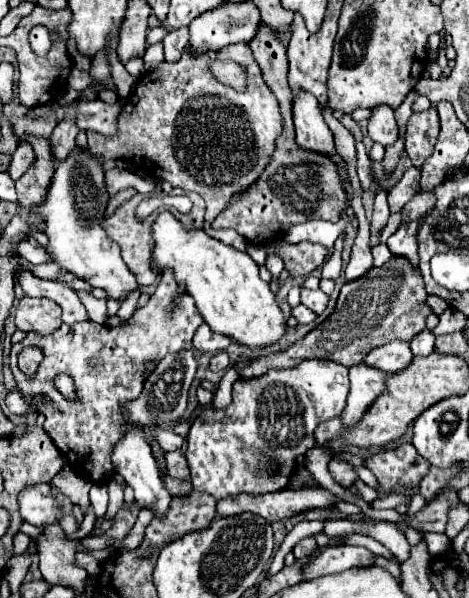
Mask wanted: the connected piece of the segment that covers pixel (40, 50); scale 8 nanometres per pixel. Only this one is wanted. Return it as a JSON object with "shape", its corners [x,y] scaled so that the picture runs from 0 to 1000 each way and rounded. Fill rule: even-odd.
{"shape":[[[104,52],[96,55],[66,55],[62,59],[62,69],[66,69],[66,79],[79,92],[96,92],[109,79],[109,65],[104,65]]]}

